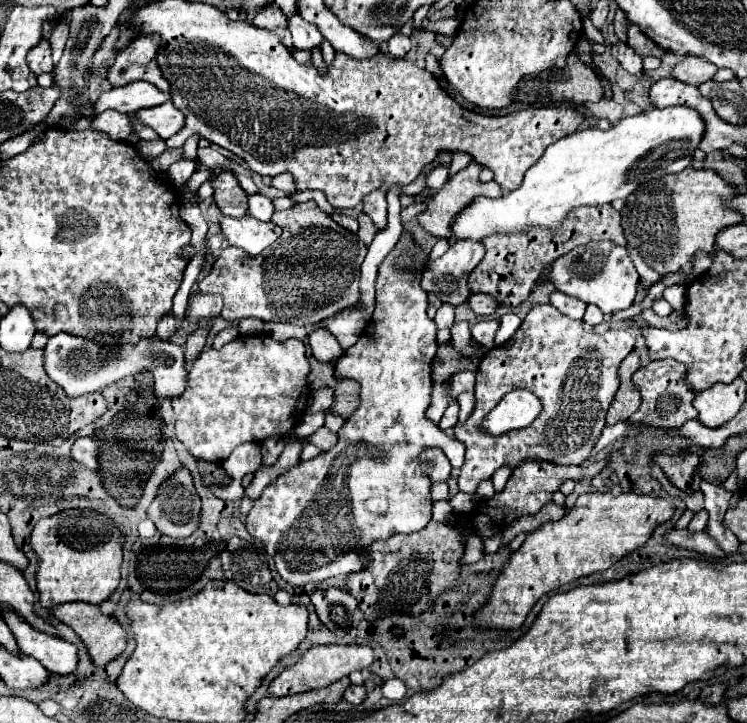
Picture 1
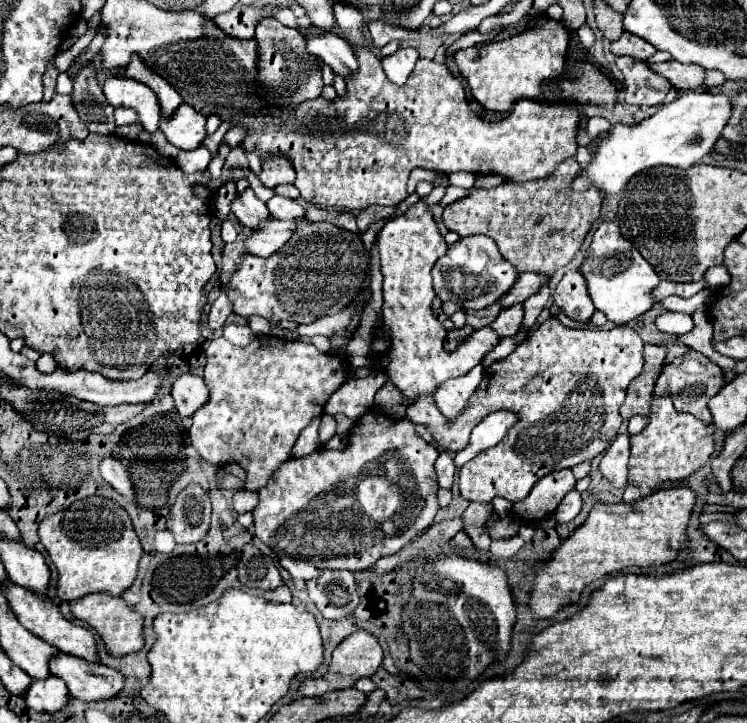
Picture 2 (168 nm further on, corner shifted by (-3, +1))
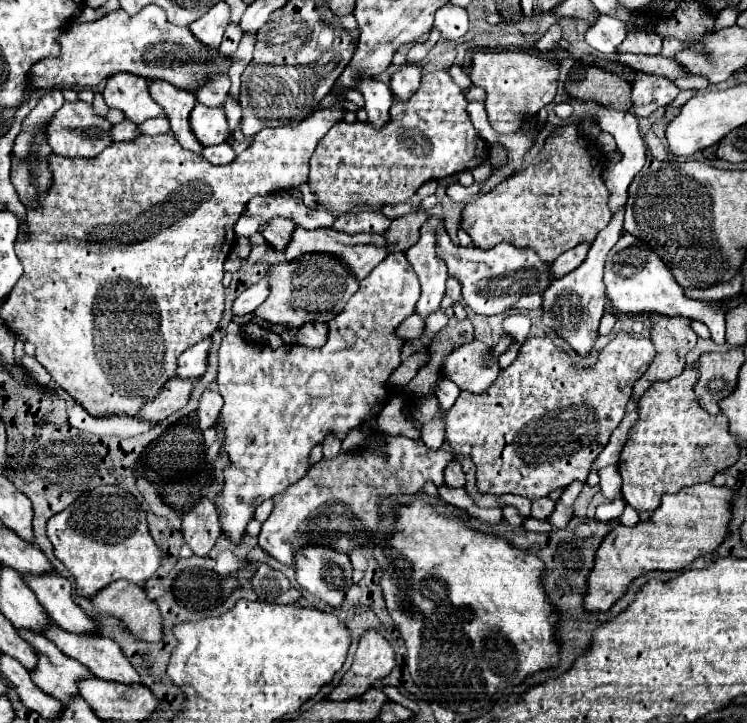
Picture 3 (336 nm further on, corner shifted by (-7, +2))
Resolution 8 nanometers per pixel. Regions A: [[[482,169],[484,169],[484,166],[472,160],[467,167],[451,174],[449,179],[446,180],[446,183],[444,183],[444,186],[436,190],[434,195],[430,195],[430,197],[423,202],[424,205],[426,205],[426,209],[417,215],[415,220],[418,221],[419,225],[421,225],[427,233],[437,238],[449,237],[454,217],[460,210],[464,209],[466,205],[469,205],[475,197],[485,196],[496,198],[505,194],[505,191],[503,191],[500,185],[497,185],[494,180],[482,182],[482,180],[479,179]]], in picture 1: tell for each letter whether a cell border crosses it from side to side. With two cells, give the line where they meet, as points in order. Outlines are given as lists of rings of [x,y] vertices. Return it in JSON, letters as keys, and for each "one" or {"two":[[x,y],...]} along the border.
{"A":"one"}

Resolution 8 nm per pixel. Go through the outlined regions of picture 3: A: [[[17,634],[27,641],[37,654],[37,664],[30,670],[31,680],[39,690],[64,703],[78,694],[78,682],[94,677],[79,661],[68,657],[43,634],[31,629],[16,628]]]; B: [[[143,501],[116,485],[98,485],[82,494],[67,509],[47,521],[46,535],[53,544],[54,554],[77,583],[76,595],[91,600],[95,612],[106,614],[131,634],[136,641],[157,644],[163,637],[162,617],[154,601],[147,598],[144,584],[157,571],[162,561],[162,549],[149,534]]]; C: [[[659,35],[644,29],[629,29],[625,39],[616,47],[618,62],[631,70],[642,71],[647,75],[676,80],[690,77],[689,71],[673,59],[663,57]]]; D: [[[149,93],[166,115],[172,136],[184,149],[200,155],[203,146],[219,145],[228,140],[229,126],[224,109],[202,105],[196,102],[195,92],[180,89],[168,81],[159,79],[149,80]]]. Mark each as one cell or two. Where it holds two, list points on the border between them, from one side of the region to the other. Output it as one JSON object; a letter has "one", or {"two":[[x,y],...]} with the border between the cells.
{"A":"one","B":{"two":[[143,586],[122,578],[103,586],[90,599]]},"C":{"two":[[659,54],[647,55],[625,52],[619,55]]},"D":{"two":[[196,102],[187,116],[187,122],[191,133],[202,146]]}}

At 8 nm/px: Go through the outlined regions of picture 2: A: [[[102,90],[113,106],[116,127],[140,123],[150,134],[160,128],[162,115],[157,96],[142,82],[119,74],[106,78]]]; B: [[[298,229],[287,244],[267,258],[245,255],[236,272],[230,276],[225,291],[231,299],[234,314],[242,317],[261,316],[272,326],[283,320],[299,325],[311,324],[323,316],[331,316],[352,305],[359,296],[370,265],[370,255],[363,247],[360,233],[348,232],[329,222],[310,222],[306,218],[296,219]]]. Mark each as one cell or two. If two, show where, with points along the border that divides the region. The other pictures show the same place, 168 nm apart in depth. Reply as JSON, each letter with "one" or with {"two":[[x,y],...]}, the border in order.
{"A":{"two":[[114,109],[131,108],[137,114],[140,122]]},"B":"one"}

